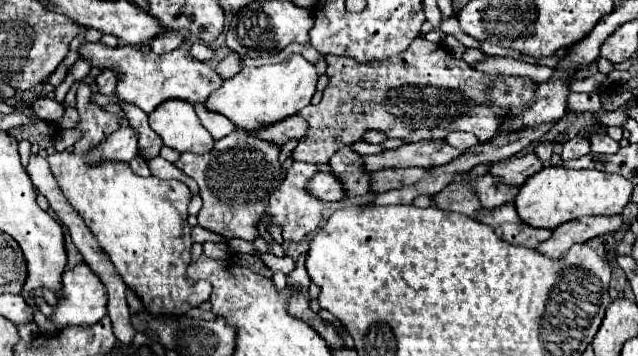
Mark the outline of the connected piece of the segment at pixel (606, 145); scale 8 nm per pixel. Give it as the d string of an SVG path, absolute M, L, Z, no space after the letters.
M604 134L590 138L590 142L592 142L594 154L614 154L614 152L620 150L620 142L616 142L616 140L612 140L610 136L604 136Z

